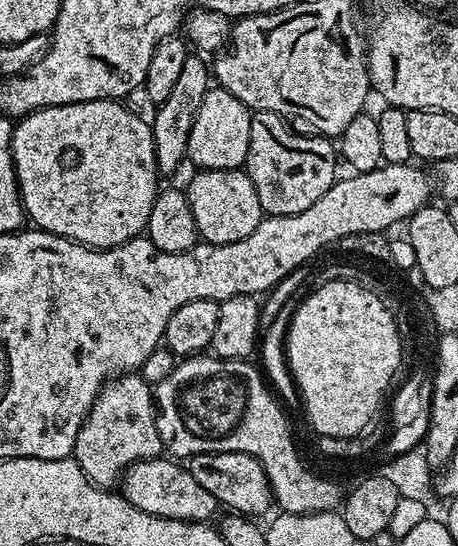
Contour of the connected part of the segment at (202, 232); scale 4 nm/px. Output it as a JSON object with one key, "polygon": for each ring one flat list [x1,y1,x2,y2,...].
{"polygon":[[246,170,194,172,191,184,185,187,187,200,195,214,200,240,204,243,232,243,241,241,241,237,249,237,253,229,265,217,263,206,257,201,257,189,253,189,253,181]]}

